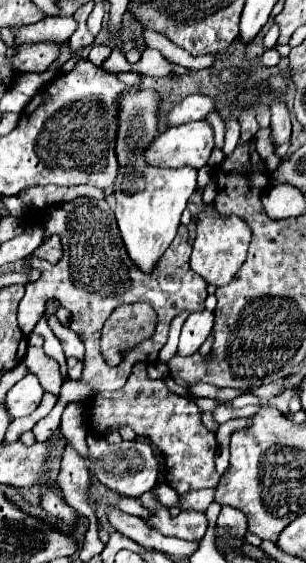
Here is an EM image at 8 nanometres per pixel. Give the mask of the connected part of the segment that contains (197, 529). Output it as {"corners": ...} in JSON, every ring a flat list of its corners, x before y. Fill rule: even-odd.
{"corners":[[154,489,138,495,138,501,142,507,150,509,152,515,146,519,146,523,150,523,150,527,154,527,158,533,180,537,186,541,200,541,204,537,208,527,208,519,204,512,181,511,180,515,172,517,168,513,168,507,156,501]]}

